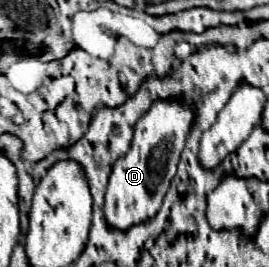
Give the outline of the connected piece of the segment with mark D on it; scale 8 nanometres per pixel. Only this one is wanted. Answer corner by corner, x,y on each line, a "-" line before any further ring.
184,97
156,99
150,109
138,119
134,127
134,139
124,157
112,165
110,181
104,197
106,221
118,229
128,229
134,223
146,221
156,215
162,199
176,175
180,155
186,147
186,139
196,123
196,103

